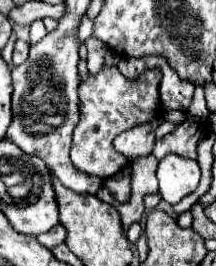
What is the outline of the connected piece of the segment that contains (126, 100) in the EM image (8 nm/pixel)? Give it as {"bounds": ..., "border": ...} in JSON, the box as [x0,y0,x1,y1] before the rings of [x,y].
{"bounds":[70,67,160,179],"border":[[[102,67],[98,75],[88,75],[88,79],[80,83],[80,123],[74,129],[74,141],[70,151],[72,163],[80,171],[108,179],[120,173],[130,163],[124,155],[120,155],[112,147],[112,141],[122,131],[158,117],[160,109],[160,95],[156,93],[158,83],[160,83],[158,69],[142,73],[138,81],[128,81],[118,71],[118,67]]]}

